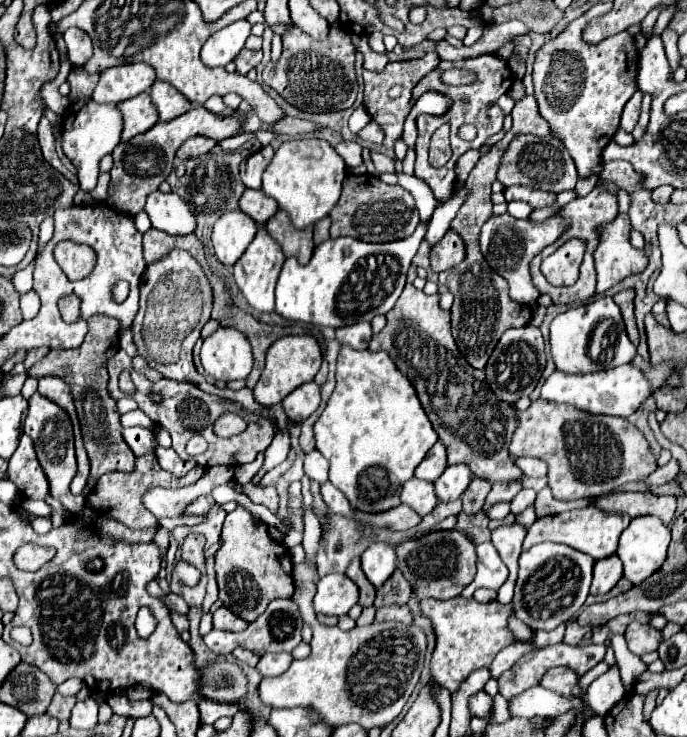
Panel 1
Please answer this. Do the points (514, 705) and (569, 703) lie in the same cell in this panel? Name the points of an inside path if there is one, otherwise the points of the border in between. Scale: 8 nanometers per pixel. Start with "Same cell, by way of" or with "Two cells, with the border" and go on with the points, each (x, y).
Same cell, by way of (542, 705)

